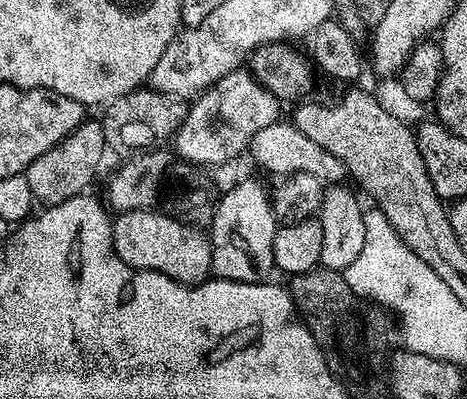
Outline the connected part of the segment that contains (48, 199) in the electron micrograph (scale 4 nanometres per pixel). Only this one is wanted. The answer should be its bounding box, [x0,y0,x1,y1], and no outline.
[26,121,106,207]

